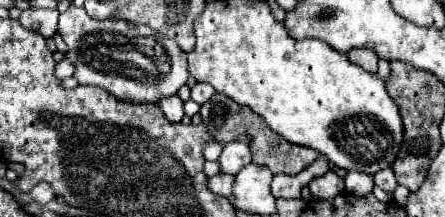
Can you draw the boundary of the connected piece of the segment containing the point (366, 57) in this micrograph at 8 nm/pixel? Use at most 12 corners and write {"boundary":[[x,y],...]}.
{"boundary":[[362,47],[348,51],[352,63],[366,71],[378,69],[378,55]]}

